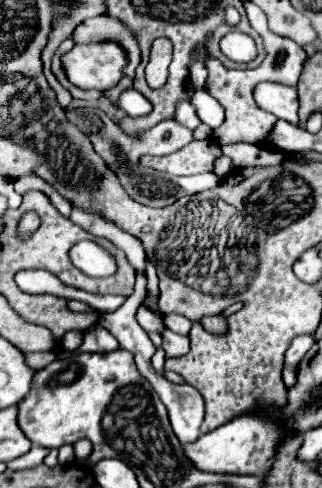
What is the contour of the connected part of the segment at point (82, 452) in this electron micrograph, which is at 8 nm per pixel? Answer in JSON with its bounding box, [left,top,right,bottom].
[74,439,93,460]

